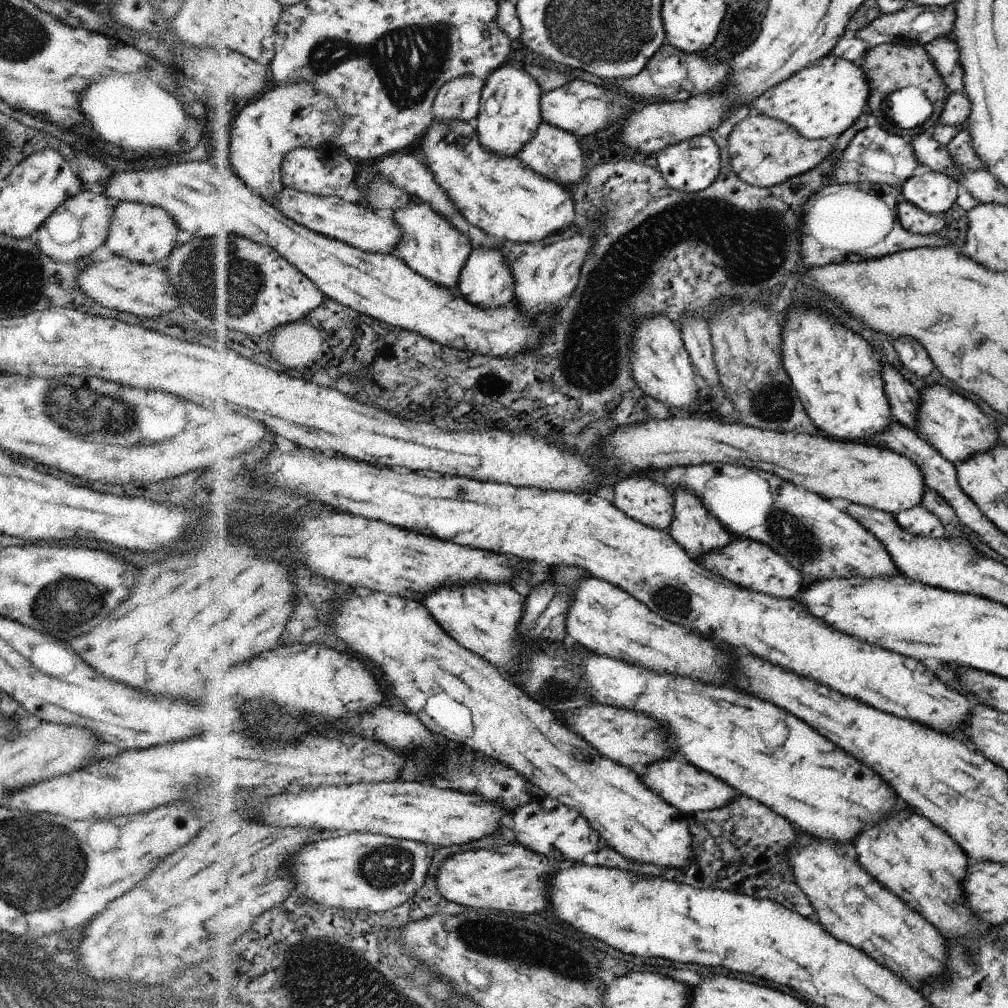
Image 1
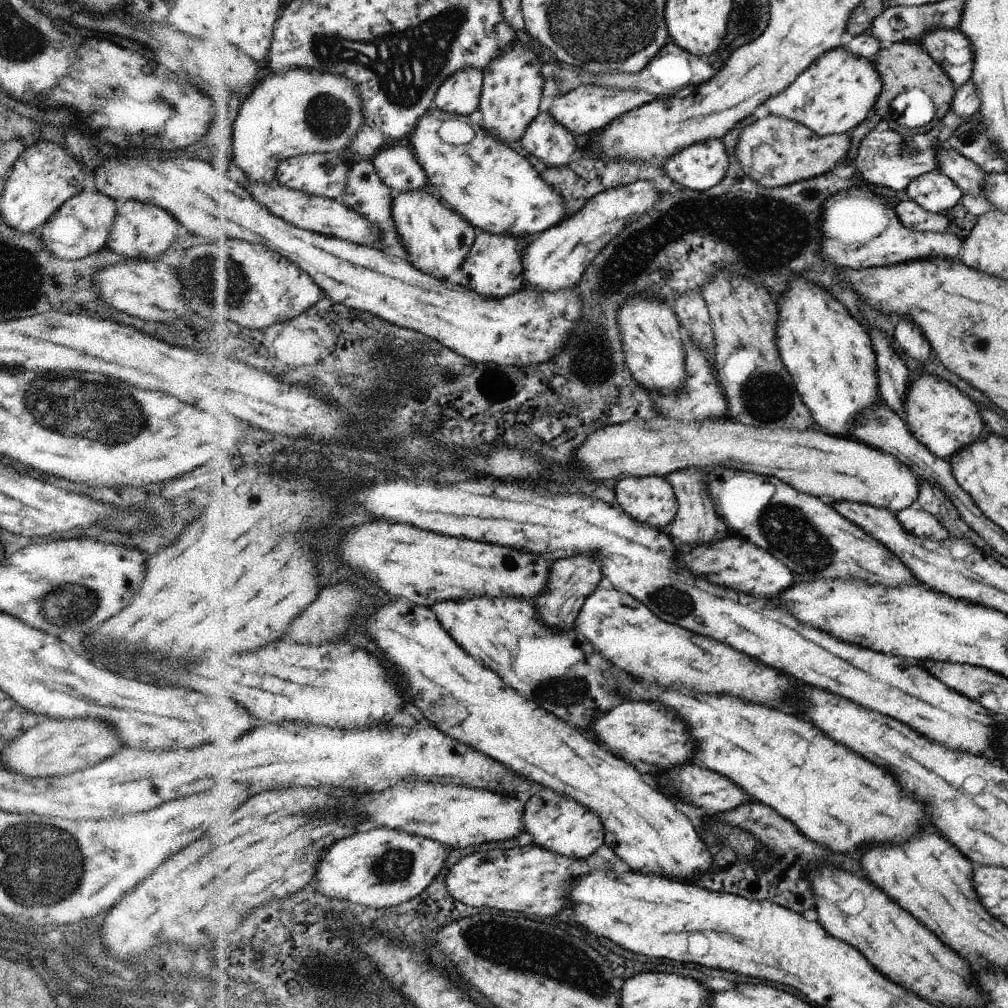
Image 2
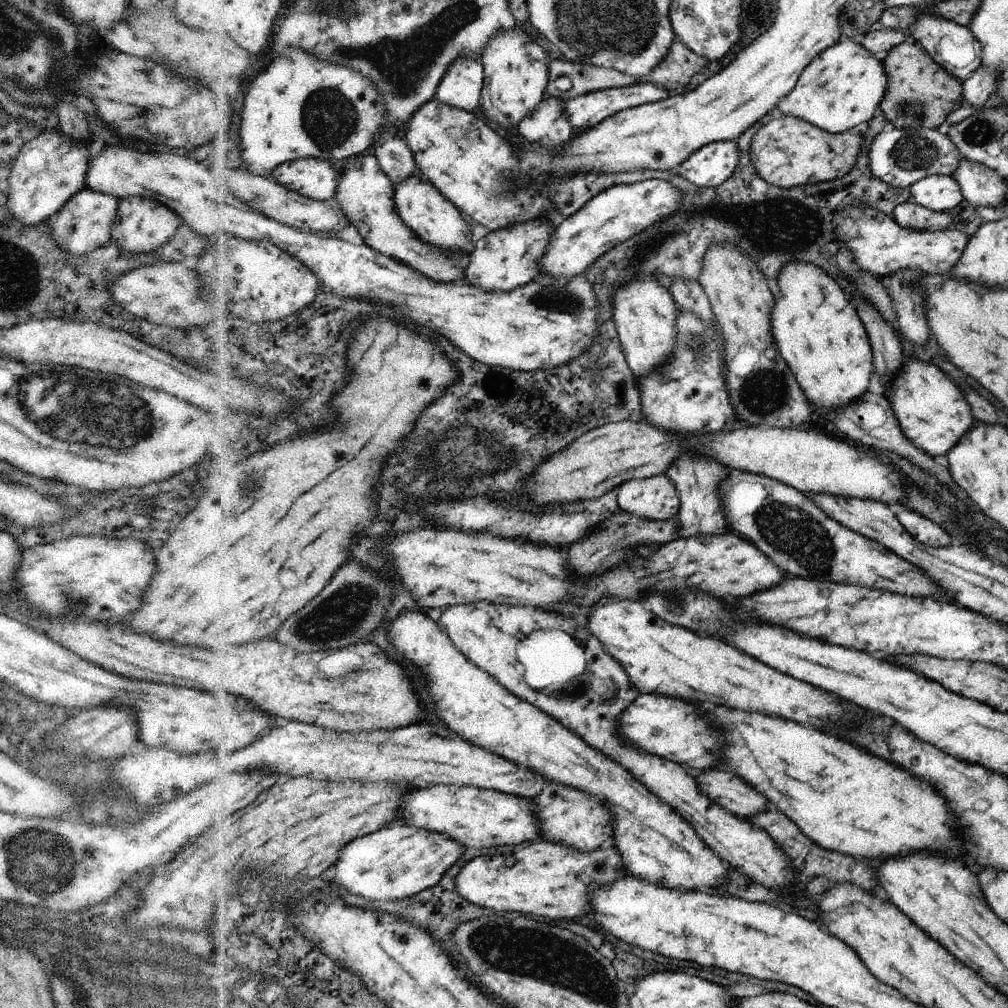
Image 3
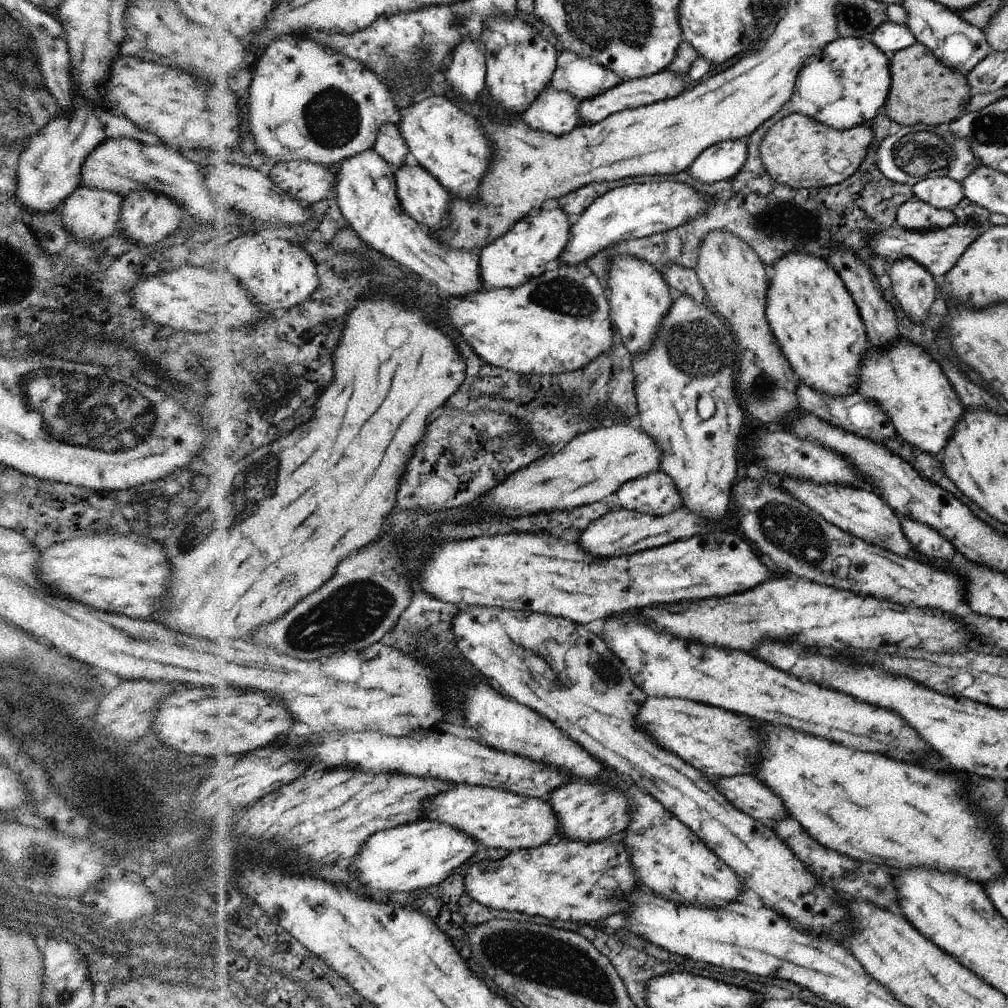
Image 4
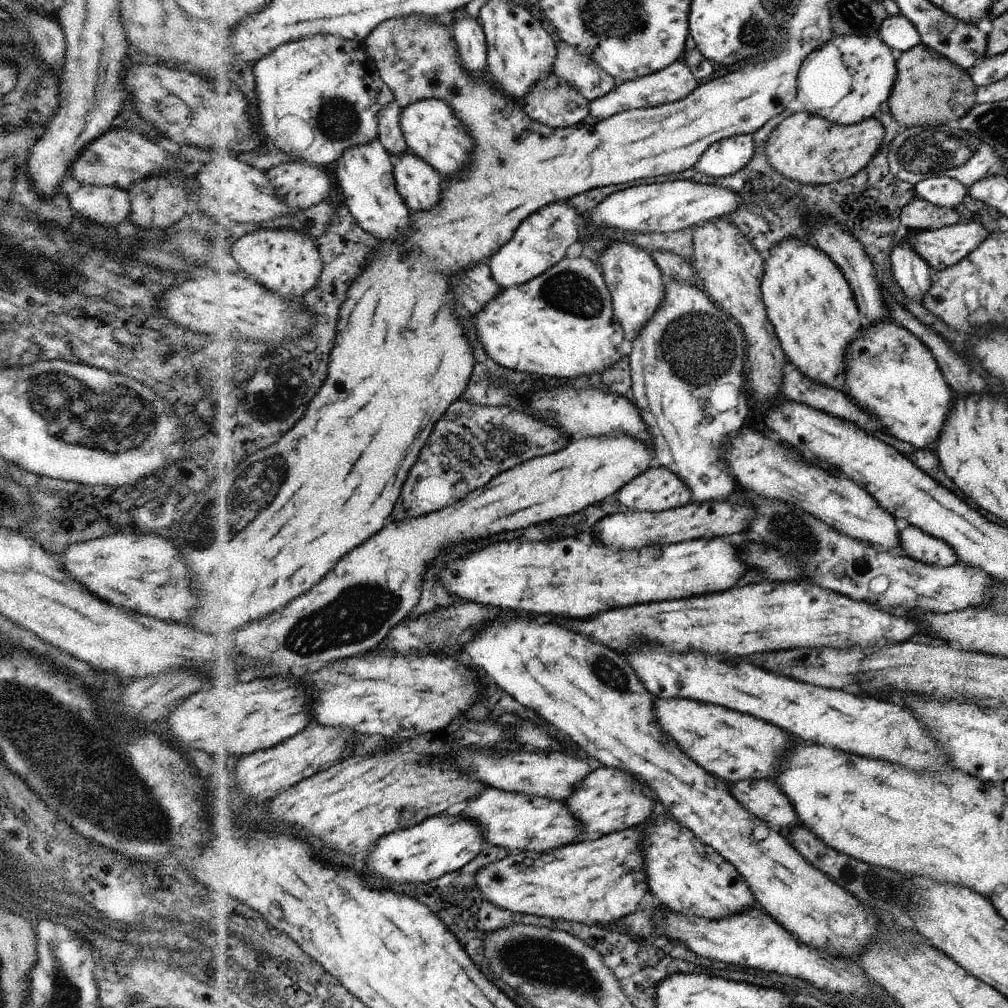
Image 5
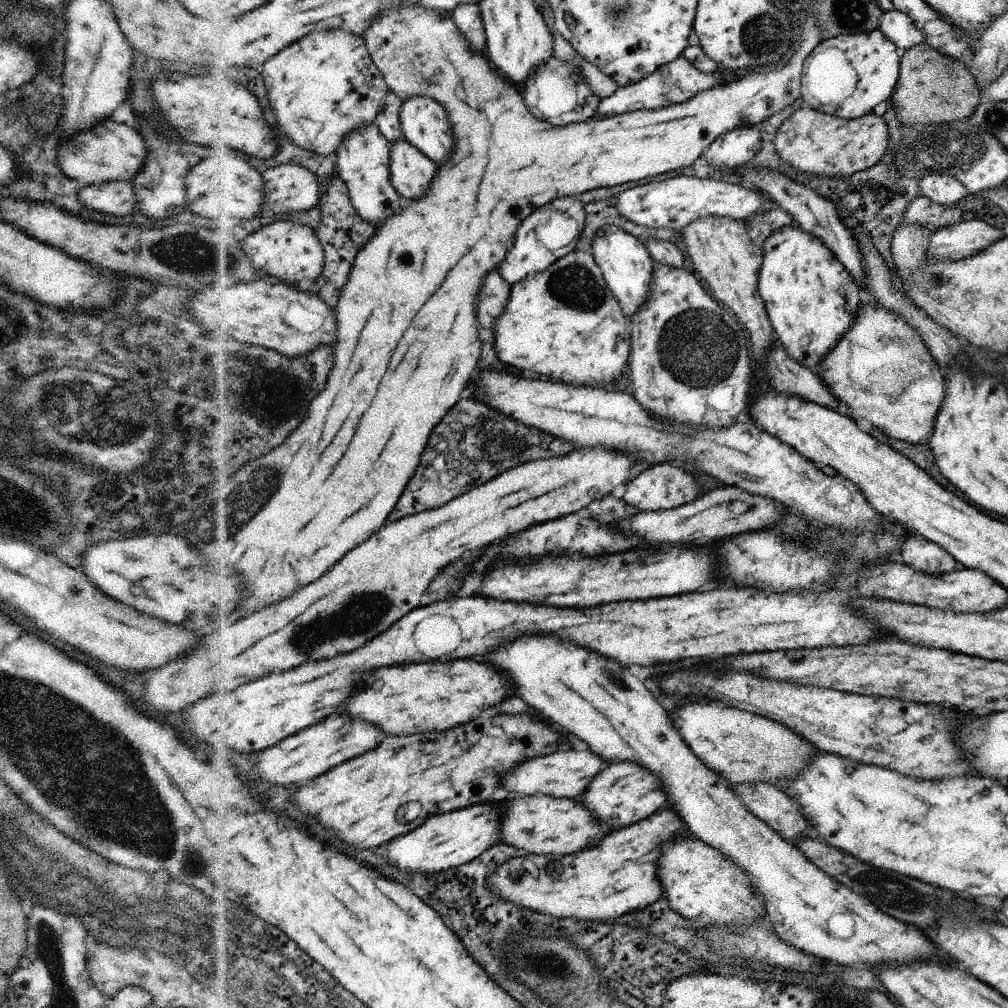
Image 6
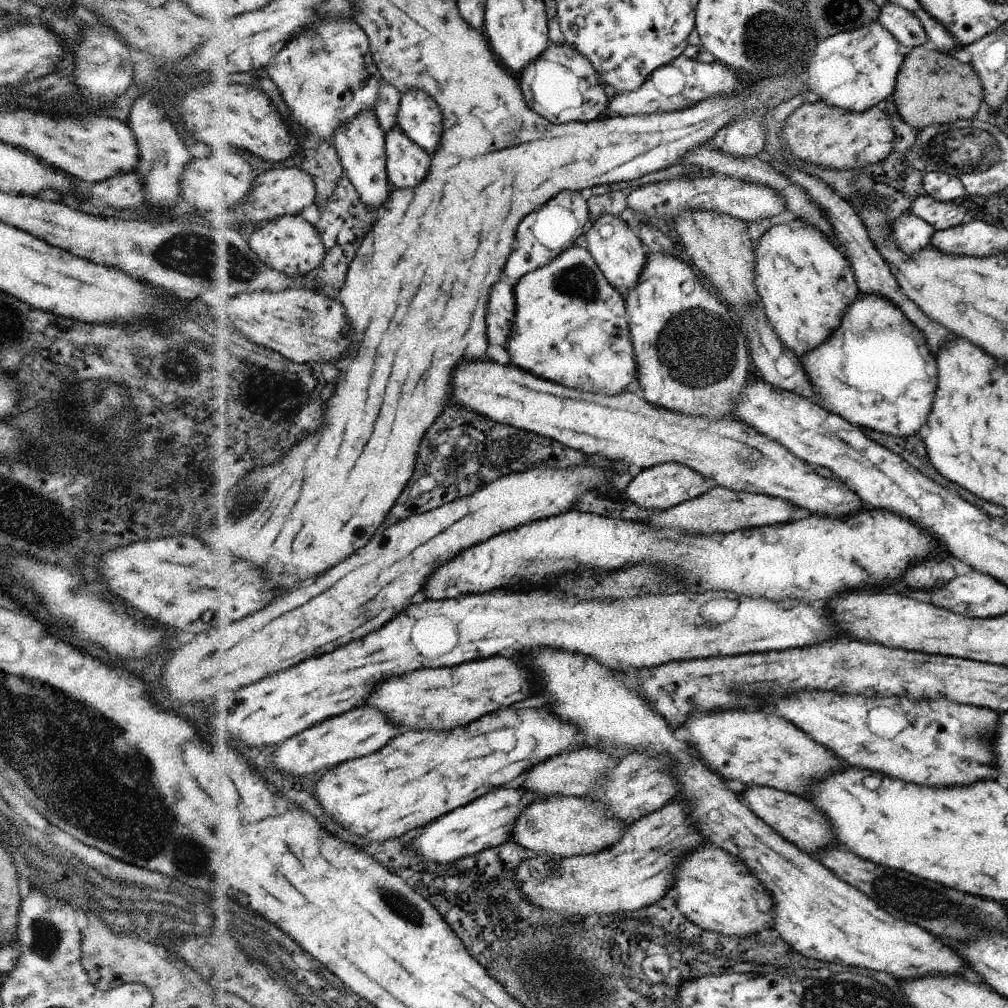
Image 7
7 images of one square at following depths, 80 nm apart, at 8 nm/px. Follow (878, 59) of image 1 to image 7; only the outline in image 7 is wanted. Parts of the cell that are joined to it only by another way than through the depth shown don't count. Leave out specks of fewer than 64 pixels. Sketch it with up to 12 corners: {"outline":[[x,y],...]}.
{"outline":[[933,45],[909,51],[891,98],[916,130],[970,120],[975,67]]}

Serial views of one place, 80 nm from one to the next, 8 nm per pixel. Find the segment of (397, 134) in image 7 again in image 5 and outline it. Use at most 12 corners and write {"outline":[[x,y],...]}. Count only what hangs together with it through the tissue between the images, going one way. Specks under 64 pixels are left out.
{"outline":[[414,151],[395,157],[400,194],[412,210],[443,198],[441,172]]}

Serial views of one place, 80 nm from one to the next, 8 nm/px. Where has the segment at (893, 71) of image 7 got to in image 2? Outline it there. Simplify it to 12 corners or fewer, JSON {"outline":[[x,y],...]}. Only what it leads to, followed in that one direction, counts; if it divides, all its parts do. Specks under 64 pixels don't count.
{"outline":[[838,47],[765,105],[820,136],[856,128],[883,77]]}

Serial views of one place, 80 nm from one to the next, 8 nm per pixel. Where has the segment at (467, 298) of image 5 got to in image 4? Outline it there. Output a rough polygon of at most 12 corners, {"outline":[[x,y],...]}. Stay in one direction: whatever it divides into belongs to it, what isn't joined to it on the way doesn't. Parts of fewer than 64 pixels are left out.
{"outline":[[376,148],[336,168],[352,228],[436,282],[444,298],[484,288],[478,254],[448,250],[400,200]]}

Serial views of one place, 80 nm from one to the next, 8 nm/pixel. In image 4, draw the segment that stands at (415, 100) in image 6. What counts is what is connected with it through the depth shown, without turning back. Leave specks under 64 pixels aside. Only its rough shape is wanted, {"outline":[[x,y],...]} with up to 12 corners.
{"outline":[[446,95],[400,128],[413,160],[476,196],[492,158],[482,123]]}

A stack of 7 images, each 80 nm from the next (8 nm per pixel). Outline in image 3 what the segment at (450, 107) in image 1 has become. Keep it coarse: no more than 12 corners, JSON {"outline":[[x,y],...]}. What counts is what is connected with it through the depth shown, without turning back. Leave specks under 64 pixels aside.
{"outline":[[462,57],[436,96],[473,112],[480,105],[481,59]]}

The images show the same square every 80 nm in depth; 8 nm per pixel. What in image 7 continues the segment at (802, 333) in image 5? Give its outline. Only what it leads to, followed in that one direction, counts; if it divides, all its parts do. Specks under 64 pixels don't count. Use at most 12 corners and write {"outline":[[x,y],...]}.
{"outline":[[802,219],[757,241],[760,306],[801,358],[860,293],[836,242]]}

